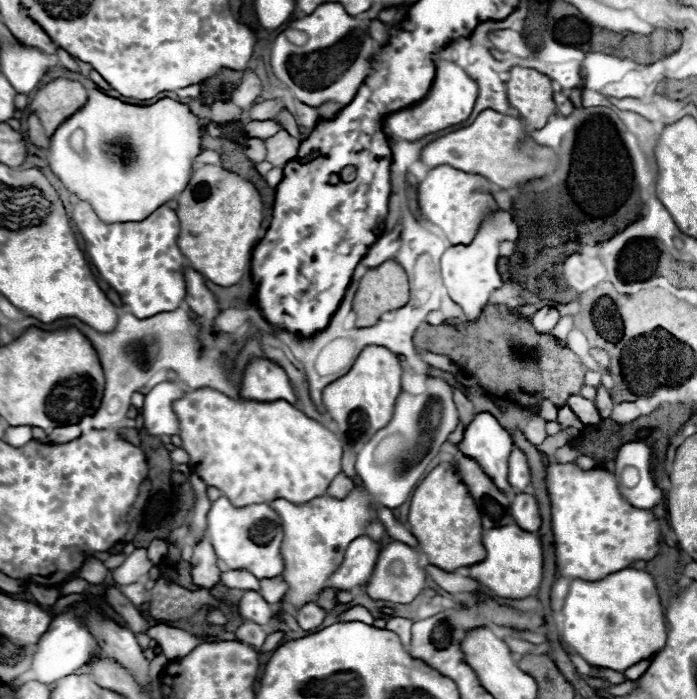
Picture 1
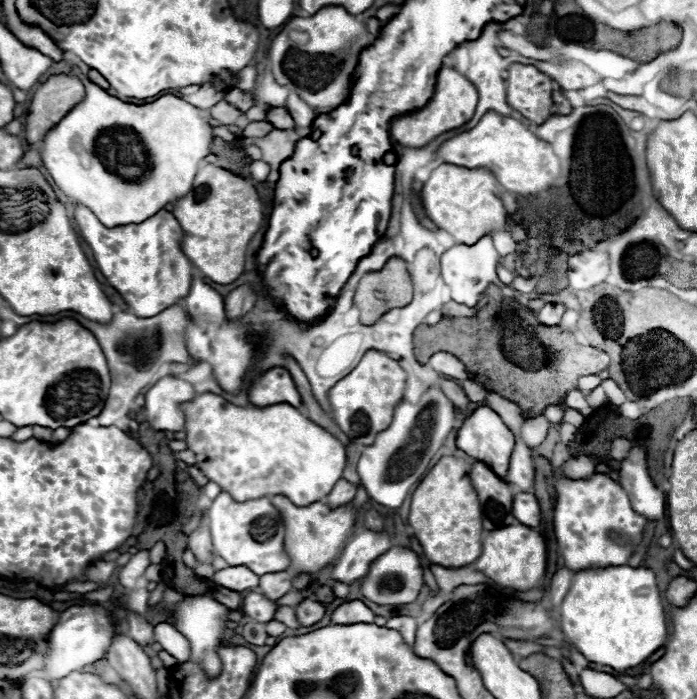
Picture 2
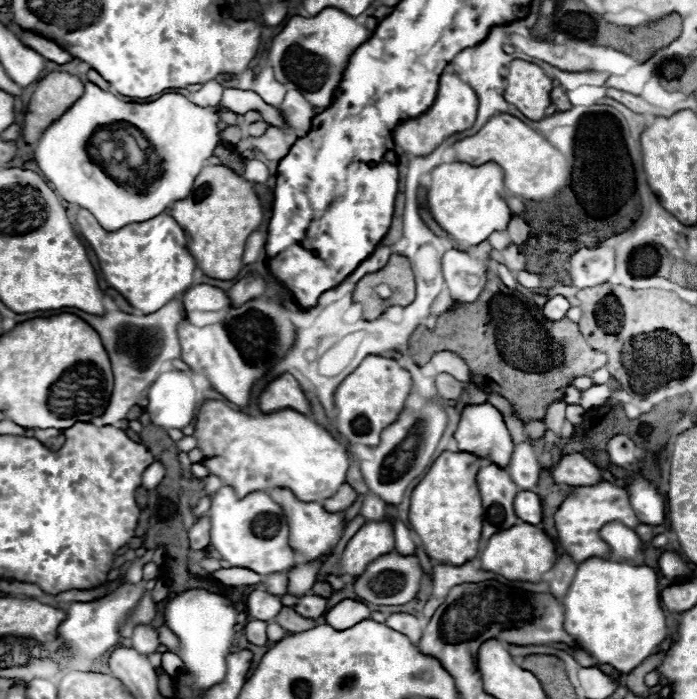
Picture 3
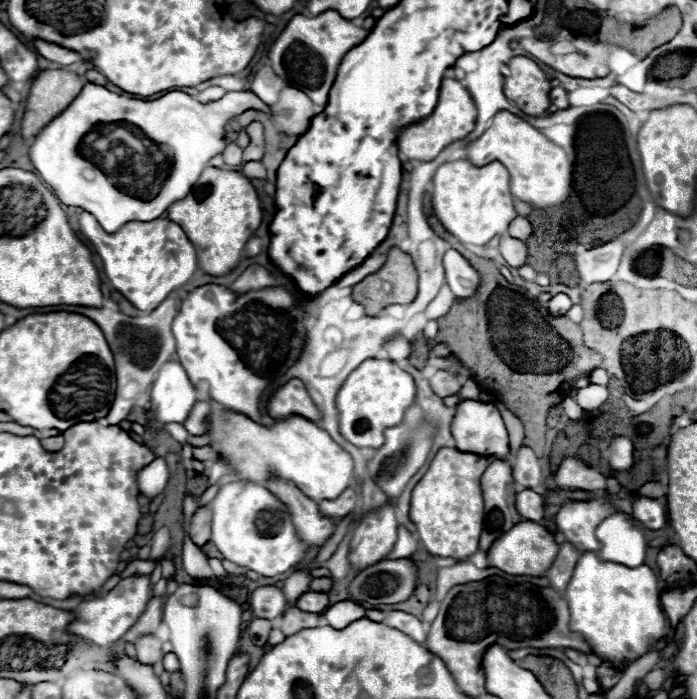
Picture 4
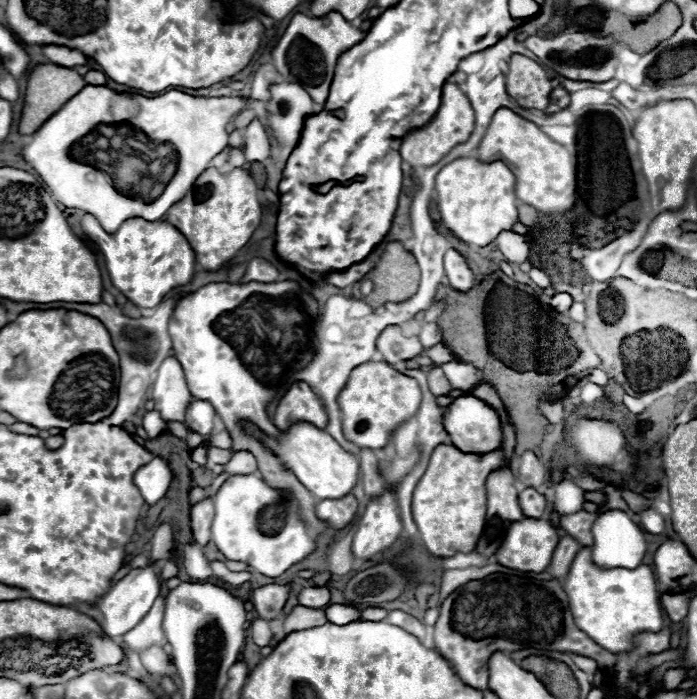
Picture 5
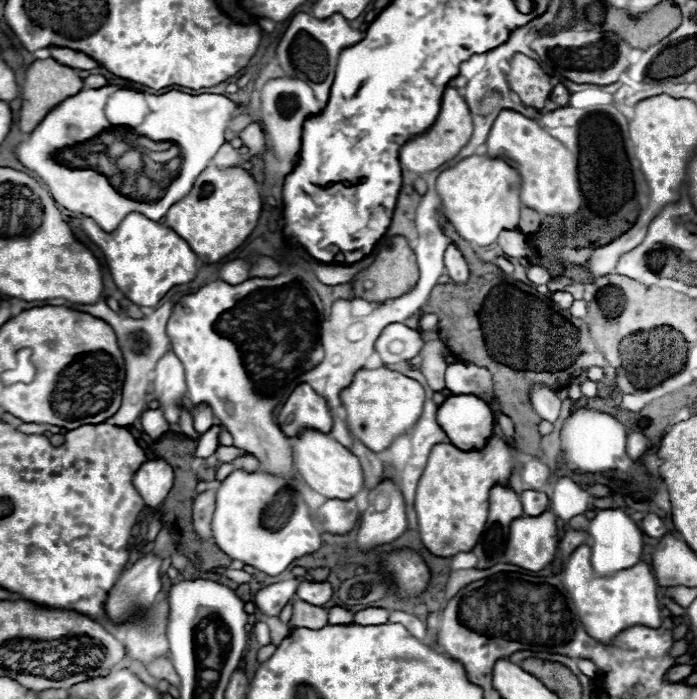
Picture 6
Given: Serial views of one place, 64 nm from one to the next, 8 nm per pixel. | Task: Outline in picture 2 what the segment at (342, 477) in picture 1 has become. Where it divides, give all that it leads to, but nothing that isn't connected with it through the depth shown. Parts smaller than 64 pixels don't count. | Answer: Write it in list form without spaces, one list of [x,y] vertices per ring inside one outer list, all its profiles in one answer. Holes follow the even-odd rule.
[[[342,478],[342,480],[338,480],[338,484],[334,484],[332,492],[324,498],[324,502],[328,502],[334,508],[340,504],[348,504],[354,498],[354,494],[356,494],[356,486]]]

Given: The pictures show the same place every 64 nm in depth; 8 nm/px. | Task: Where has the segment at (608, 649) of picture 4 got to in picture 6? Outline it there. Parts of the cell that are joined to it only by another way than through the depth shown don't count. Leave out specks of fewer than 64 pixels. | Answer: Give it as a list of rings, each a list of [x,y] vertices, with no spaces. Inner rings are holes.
[[[582,544],[570,554],[562,572],[562,584],[566,592],[570,592],[572,604],[586,632],[590,632],[590,636],[594,636],[594,640],[602,644],[612,644],[612,640],[626,628],[658,628],[662,624],[656,596],[658,584],[652,574],[652,568],[644,562],[638,562],[634,568],[618,570],[612,576],[598,576],[590,564],[590,546]]]

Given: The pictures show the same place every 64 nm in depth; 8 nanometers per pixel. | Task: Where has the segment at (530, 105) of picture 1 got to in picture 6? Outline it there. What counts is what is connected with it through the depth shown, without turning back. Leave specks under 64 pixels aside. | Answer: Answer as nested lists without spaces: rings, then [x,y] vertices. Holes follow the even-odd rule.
[[[514,54],[510,60],[510,70],[506,74],[508,86],[514,94],[518,94],[524,106],[532,106],[542,110],[550,92],[552,84],[548,74],[540,68],[540,64],[524,54]]]

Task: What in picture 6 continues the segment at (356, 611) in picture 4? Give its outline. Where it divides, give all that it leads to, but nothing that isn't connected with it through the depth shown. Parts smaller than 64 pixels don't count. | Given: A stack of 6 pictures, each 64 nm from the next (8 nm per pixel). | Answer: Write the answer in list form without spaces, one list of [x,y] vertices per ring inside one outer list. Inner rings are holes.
[[[332,606],[328,612],[328,622],[330,624],[350,624],[354,620],[354,614],[350,610],[344,610],[340,606]]]

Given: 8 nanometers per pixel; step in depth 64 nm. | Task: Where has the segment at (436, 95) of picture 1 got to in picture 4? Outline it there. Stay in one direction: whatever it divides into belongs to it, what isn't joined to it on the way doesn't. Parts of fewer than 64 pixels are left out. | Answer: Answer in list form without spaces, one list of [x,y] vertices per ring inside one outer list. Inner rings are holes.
[[[442,78],[440,94],[438,94],[438,104],[436,104],[434,112],[430,116],[426,116],[426,118],[406,126],[398,134],[398,150],[402,152],[402,158],[406,158],[406,160],[428,162],[428,160],[436,158],[438,152],[444,146],[448,146],[450,142],[460,140],[466,134],[470,134],[474,130],[474,124],[476,124],[476,104],[474,104],[472,94],[458,80]]]

